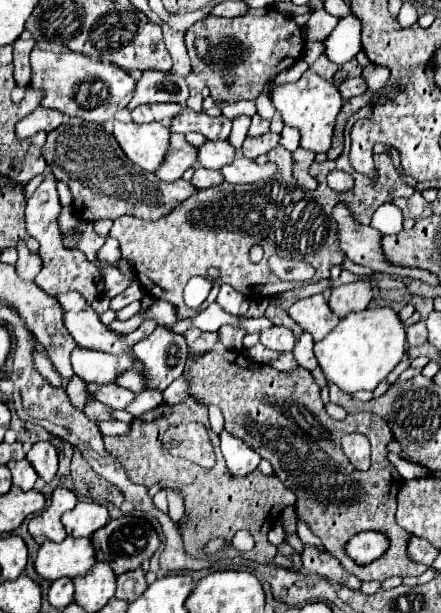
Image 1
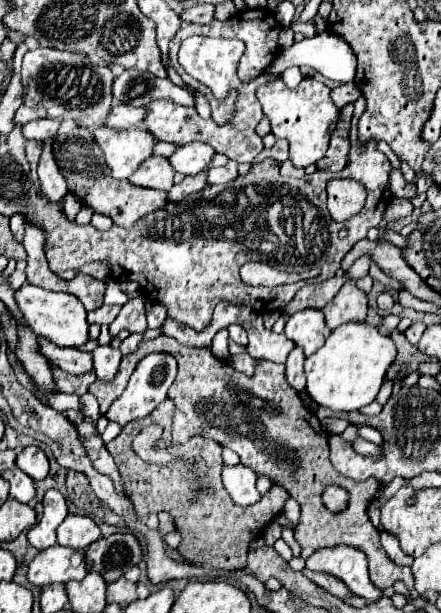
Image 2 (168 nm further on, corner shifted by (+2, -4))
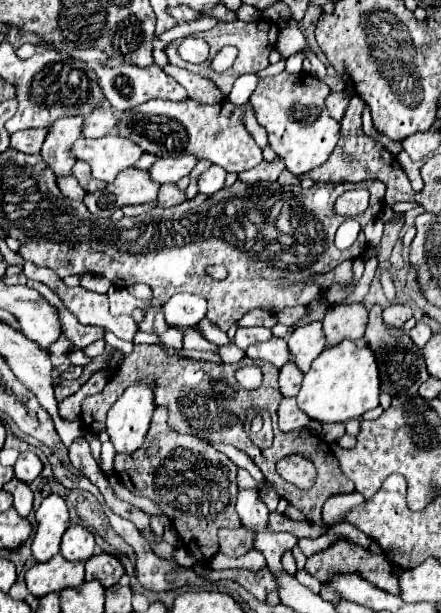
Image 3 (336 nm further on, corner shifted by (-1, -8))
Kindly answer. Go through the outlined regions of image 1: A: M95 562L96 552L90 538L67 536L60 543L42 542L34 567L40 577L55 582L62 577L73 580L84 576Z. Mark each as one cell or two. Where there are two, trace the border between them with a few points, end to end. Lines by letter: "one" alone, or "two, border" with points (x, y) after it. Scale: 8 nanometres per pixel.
A: one

